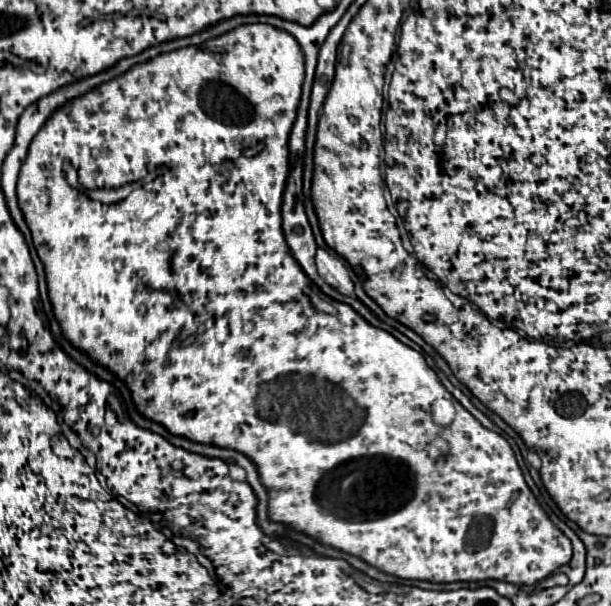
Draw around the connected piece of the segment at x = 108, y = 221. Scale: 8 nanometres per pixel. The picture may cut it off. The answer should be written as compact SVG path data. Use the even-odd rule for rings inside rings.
M241 24L231 32L225 32L217 38L203 42L201 46L179 48L173 52L159 54L147 62L135 64L125 74L109 82L103 82L101 86L89 90L87 94L73 98L67 104L59 106L47 118L43 128L35 134L29 146L27 158L21 166L19 182L17 182L17 198L23 210L23 216L27 220L27 226L31 230L37 254L45 266L49 300L63 328L63 334L75 348L87 352L95 362L115 372L131 388L133 402L137 404L143 416L157 420L171 434L185 436L201 444L215 444L221 448L231 448L231 450L245 454L249 460L253 460L257 466L259 478L269 492L269 518L271 520L289 524L295 530L301 530L317 538L321 544L355 554L363 558L365 562L369 562L371 566L387 574L393 574L397 578L405 578L405 580L429 580L429 582L471 582L473 580L475 582L475 580L493 579L513 582L513 584L535 584L571 560L571 542L547 518L547 514L543 512L543 508L529 486L525 484L523 472L507 440L485 426L481 426L481 422L475 420L471 413L457 402L455 422L445 432L445 436L449 438L447 442L451 446L449 454L439 460L427 458L425 444L431 442L431 438L435 438L437 434L437 426L431 422L431 416L429 416L431 402L435 398L453 400L453 396L439 382L437 374L427 366L425 358L417 350L405 346L389 332L375 328L349 305L332 300L332 303L336 302L335 307L339 314L323 314L313 308L311 300L303 292L303 288L309 286L309 278L307 274L303 274L301 266L295 262L295 258L291 258L287 250L287 242L283 238L280 207L287 174L289 174L287 140L289 140L289 132L295 122L295 114L297 114L297 106L301 98L303 74L305 74L303 52L301 52L299 42L289 32L275 28L271 24L255 24L255 38L251 38L251 24ZM247 150L253 150L255 154L247 158ZM65 160L71 162L73 168L77 170L77 176L83 188L119 188L129 182L143 180L149 172L157 168L163 168L163 172L151 182L145 182L139 188L135 188L125 200L117 204L101 204L101 202L83 198L79 190L73 190L65 182L63 168L61 168ZM287 410L291 410L291 426L287 426ZM327 432L351 432L351 434L337 442L327 442L319 436L309 436L309 434L327 434ZM493 526L497 528L495 532L497 538L493 538L493 544L491 544ZM515 526L519 530L517 546L515 546L515 538L511 544L511 532L507 532ZM483 544L491 544L491 572L483 572L483 554L481 554Z

